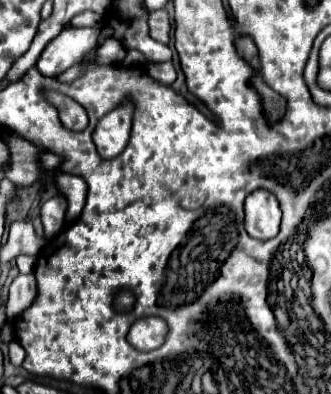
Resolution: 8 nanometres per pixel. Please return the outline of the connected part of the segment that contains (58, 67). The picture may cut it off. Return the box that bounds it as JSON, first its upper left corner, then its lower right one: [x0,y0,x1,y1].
[35,26,99,76]

